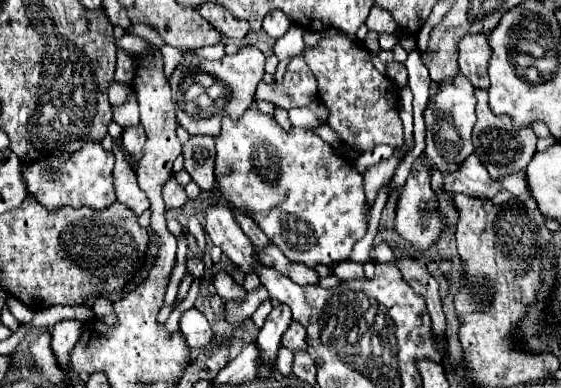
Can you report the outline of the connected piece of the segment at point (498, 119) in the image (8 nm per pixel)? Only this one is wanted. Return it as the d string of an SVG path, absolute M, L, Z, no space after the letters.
M475 90L477 96L477 124L473 128L473 144L475 144L475 156L481 160L481 164L487 168L489 176L493 180L503 180L509 174L515 174L523 170L531 158L535 156L535 144L537 136L531 130L531 126L515 128L511 116L497 116L491 112L487 102L487 90Z

